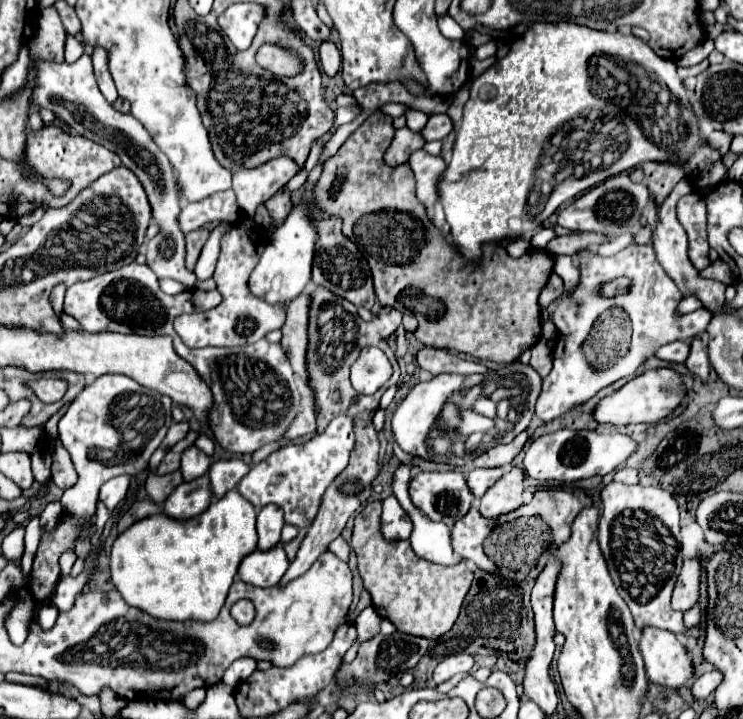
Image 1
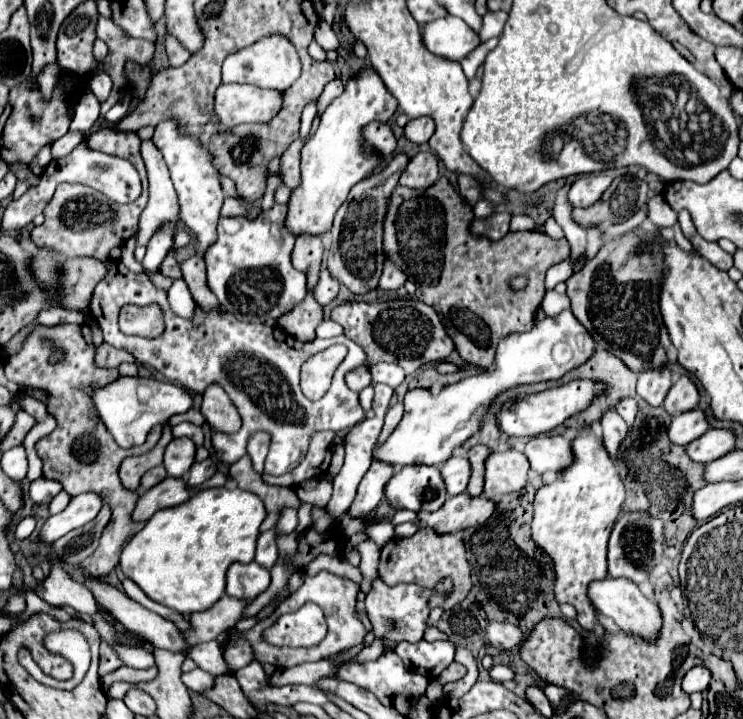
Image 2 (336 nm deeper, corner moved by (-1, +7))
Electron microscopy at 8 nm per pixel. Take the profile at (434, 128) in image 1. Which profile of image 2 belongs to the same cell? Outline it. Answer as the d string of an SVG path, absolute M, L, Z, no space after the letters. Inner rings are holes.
M421 116L415 120L409 120L405 126L405 136L415 144L425 144L435 132L435 124L429 116Z

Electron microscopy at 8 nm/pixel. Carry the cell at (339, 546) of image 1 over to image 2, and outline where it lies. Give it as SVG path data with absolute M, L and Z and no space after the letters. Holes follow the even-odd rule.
M302 502L301 508L298 510L298 525L295 530L298 534L303 533L312 525L311 510L310 504Z

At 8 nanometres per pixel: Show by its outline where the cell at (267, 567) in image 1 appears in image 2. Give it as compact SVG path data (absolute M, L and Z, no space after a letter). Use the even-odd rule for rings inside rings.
M235 562L229 566L225 590L233 598L253 600L263 590L267 590L269 584L271 584L271 572L267 568L261 568L257 562L249 562L249 564Z

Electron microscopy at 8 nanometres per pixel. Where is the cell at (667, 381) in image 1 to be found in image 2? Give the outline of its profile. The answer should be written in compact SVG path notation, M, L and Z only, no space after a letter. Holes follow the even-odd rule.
M571 380L563 386L557 388L549 388L545 392L539 394L531 394L525 396L521 400L517 400L511 408L505 408L497 420L499 420L499 428L501 432L505 432L507 436L539 436L539 434L547 434L551 430L555 430L557 426L561 426L567 418L583 412L595 398L607 394L607 384L605 382L597 382L597 380Z

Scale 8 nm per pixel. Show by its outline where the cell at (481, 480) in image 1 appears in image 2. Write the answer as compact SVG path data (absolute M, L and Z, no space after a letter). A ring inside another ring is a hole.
M451 456L451 460L447 460L443 464L441 472L443 472L443 480L447 484L447 494L455 496L455 494L467 492L467 484L471 478L471 464L467 458Z

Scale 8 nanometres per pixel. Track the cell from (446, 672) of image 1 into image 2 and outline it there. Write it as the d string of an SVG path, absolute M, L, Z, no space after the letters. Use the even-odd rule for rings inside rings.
M449 640L399 642L395 652L411 672L421 672L429 680L437 678L455 660L455 644Z

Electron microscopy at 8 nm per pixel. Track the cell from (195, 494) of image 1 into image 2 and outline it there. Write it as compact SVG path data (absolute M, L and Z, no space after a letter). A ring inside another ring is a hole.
M165 478L155 488L147 490L135 506L135 520L149 520L157 510L179 506L191 498L191 490L183 478Z

